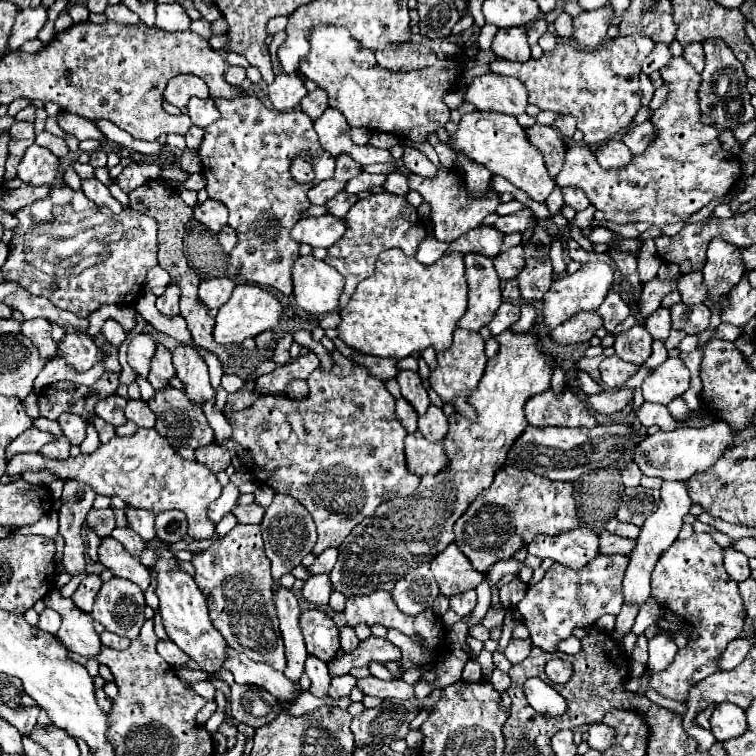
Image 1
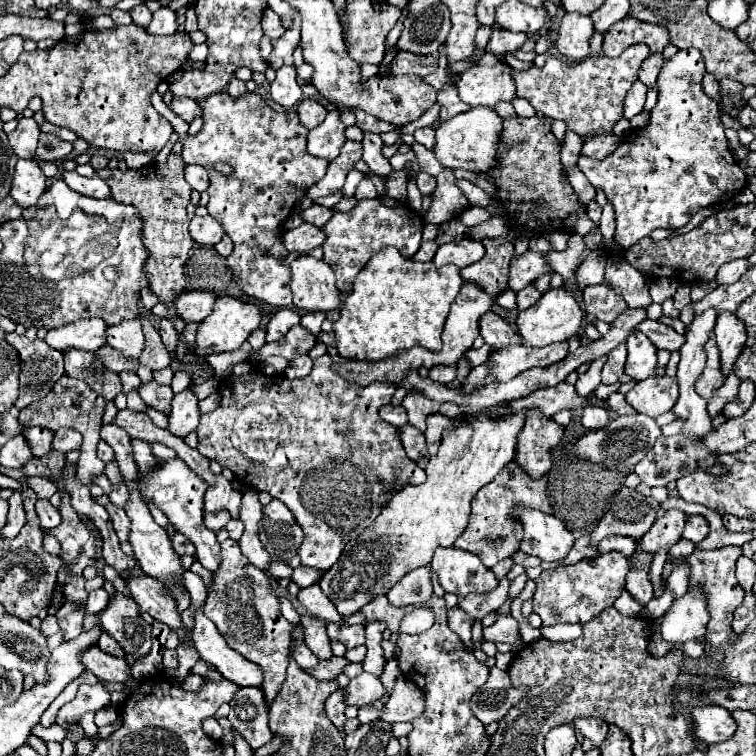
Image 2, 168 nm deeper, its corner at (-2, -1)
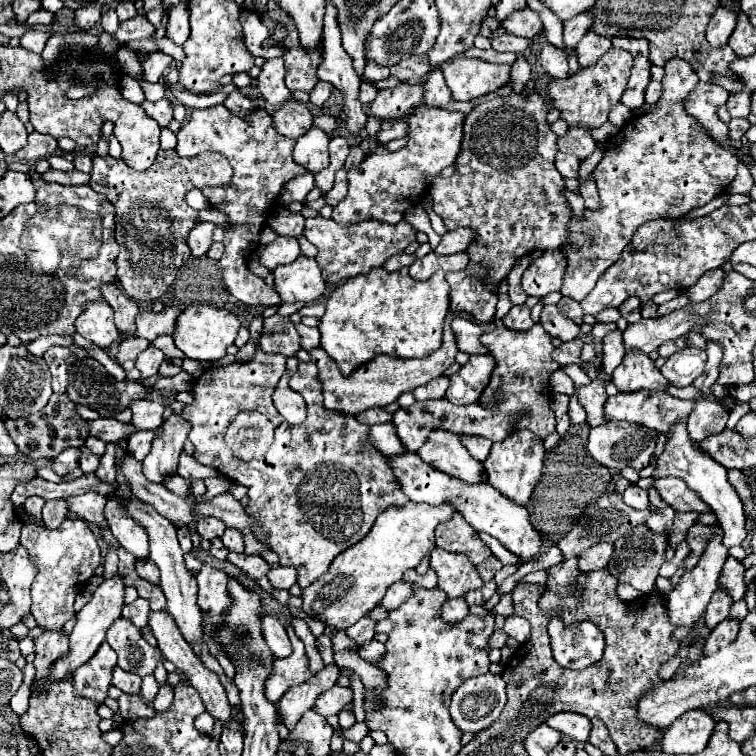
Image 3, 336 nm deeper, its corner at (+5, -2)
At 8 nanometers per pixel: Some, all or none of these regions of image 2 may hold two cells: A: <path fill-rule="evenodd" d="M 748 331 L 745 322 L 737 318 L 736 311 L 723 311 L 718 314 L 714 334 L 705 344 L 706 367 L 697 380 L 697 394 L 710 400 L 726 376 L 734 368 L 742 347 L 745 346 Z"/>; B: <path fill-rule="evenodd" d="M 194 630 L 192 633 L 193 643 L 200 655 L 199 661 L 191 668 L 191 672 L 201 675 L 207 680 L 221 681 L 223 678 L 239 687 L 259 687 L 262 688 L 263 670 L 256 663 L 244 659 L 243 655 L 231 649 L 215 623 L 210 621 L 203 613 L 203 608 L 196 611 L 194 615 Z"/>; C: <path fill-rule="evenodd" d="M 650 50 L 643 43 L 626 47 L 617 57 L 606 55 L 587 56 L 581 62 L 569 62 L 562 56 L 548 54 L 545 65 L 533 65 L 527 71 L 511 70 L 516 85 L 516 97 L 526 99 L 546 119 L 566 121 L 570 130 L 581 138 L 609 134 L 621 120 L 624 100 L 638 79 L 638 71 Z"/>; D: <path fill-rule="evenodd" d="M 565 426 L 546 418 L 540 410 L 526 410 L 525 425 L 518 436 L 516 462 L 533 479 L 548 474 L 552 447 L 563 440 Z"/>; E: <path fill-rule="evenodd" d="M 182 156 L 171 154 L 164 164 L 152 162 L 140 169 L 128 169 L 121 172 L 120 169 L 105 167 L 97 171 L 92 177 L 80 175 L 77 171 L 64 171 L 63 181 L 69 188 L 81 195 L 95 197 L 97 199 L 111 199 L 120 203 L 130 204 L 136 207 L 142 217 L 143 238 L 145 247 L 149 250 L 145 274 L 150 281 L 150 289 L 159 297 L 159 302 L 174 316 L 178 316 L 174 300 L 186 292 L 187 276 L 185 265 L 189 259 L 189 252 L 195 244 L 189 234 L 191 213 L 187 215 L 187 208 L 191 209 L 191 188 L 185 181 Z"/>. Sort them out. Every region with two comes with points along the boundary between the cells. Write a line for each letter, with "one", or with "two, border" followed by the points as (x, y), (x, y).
A: two, border (713, 335), (720, 354), (722, 373), (725, 376)
B: two, border (200, 658), (210, 662), (224, 677)
C: one
D: one
E: two, border (96, 174), (108, 184), (109, 192), (113, 197)

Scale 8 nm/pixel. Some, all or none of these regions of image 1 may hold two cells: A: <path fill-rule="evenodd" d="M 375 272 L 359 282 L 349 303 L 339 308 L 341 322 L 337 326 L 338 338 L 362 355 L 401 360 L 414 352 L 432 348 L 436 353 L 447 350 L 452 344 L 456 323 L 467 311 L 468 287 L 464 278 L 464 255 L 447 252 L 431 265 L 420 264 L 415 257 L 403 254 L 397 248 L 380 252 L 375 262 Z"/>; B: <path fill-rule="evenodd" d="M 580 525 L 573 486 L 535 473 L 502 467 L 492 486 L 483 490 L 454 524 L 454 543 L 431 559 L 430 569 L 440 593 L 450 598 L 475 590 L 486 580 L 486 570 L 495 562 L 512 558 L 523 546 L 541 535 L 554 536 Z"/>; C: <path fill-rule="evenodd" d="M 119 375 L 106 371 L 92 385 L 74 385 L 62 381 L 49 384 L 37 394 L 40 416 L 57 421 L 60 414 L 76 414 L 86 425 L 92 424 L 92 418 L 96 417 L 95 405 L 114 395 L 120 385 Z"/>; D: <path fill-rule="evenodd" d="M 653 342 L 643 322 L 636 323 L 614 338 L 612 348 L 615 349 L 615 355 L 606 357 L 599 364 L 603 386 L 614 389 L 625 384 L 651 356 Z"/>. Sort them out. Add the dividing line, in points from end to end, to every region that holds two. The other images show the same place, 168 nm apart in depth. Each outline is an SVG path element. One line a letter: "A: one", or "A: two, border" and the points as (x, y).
A: one
B: two, border (453, 543), (470, 563), (484, 574)
C: one
D: two, border (615, 355), (617, 354), (625, 361), (638, 366)

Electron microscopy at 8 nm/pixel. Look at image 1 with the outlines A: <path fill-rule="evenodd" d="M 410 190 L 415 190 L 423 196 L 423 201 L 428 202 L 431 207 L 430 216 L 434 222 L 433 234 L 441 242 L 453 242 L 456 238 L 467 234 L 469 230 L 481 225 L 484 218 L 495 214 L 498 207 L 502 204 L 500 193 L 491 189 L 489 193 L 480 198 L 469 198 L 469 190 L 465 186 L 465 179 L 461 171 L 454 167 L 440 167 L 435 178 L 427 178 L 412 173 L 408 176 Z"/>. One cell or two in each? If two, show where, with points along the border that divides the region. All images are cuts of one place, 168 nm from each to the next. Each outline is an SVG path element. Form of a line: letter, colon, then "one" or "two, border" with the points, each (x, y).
A: one

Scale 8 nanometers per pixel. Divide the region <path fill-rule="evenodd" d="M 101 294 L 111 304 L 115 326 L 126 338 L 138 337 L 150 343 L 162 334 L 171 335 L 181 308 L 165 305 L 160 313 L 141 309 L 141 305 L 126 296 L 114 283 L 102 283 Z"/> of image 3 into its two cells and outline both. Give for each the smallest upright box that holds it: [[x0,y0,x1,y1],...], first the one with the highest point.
[[101,283,141,338],[134,305,181,343]]

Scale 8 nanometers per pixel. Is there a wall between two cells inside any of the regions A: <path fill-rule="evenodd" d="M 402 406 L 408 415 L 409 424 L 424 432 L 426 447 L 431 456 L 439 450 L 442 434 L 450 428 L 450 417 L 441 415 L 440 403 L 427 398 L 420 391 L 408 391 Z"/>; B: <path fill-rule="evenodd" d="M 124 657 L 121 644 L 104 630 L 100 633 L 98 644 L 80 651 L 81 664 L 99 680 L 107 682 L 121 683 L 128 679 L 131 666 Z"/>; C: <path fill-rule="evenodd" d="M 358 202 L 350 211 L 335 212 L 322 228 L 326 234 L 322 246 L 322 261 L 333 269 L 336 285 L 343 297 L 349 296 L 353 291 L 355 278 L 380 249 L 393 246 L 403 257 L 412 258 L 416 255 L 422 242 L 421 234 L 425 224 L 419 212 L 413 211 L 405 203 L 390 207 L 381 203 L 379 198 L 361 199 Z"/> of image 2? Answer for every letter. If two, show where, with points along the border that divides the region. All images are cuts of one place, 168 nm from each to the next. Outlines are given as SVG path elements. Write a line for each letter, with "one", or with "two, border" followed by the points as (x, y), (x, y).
A: two, border (439, 412), (432, 413), (426, 418), (424, 432)
B: two, border (98, 643), (98, 646), (108, 654), (123, 658)
C: one

